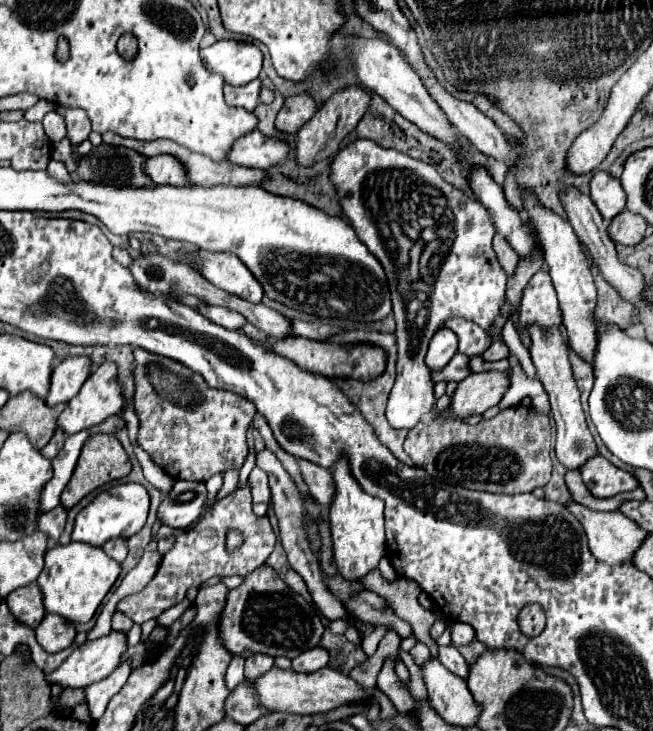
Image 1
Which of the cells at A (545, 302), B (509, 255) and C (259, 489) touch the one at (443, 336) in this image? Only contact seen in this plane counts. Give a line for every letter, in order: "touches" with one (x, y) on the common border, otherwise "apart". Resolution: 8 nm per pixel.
A: apart
B: apart
C: apart

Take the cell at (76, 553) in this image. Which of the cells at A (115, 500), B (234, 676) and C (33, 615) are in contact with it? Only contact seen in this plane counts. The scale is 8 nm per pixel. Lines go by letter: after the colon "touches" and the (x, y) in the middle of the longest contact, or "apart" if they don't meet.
A: touches (86, 543)
B: apart
C: touches (41, 596)

